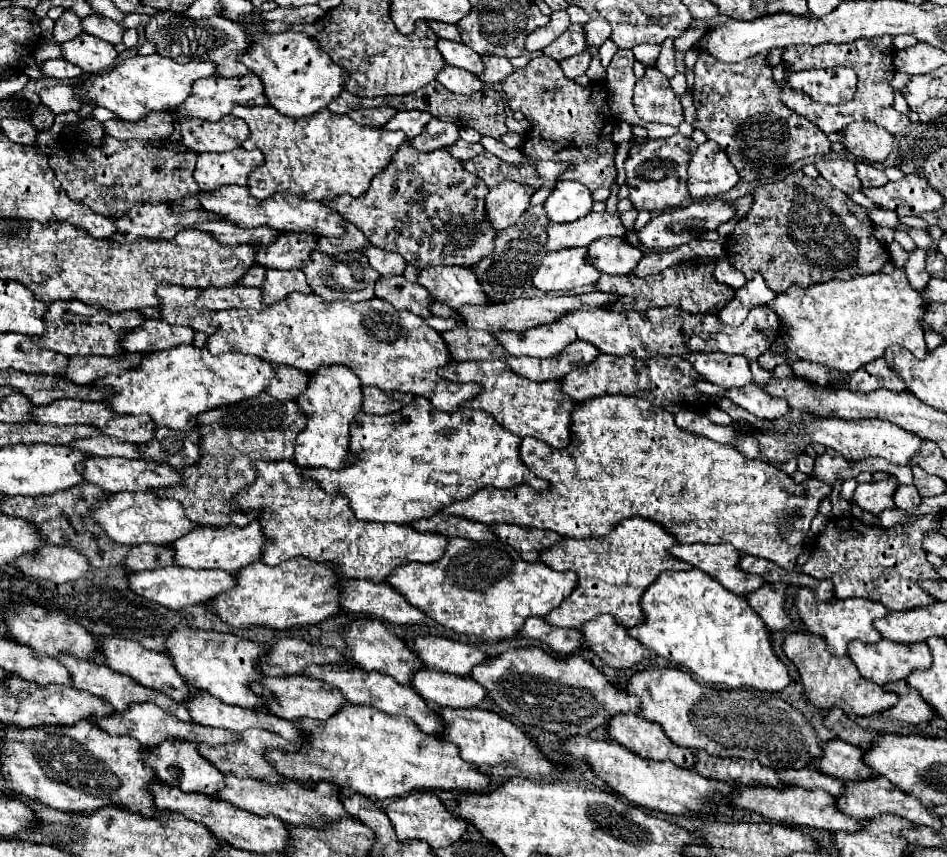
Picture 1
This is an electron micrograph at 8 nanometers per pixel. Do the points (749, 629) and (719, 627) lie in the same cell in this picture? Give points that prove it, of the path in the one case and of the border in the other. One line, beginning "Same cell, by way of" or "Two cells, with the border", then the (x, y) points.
Same cell, by way of (752, 635)

